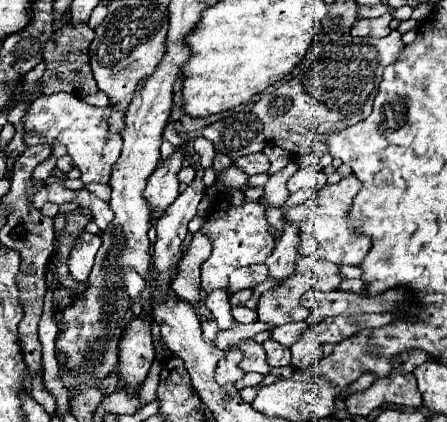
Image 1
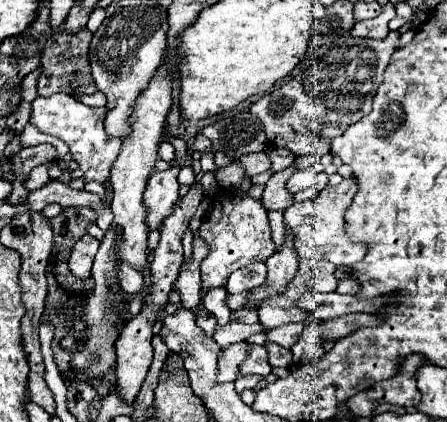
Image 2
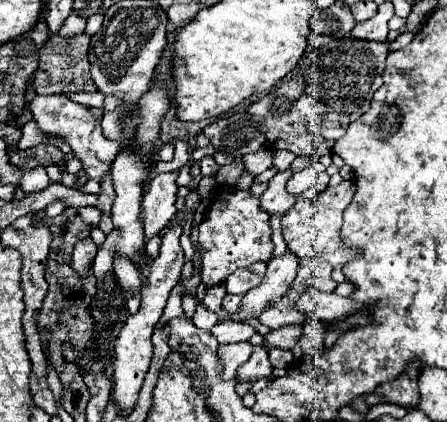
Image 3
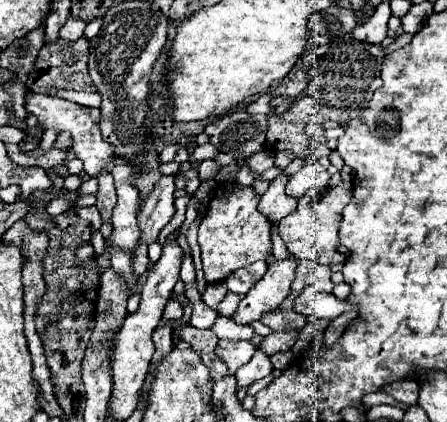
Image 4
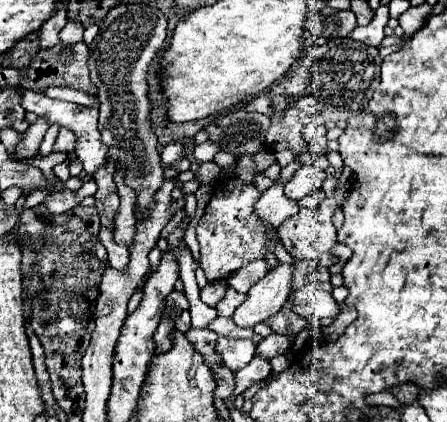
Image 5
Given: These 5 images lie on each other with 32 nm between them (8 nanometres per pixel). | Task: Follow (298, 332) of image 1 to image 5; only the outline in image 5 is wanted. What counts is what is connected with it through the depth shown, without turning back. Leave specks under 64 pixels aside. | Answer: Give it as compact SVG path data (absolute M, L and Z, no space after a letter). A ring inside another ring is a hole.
M270 334L268 338L260 340L260 344L258 344L258 356L264 356L266 360L272 360L278 354L286 354L290 344L292 344L292 340L288 336Z

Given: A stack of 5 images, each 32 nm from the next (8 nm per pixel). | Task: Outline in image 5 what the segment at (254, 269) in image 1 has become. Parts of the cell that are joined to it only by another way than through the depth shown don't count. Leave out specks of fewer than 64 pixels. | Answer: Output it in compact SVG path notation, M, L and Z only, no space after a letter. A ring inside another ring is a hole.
M262 260L258 262L252 262L252 264L246 264L244 268L236 270L230 278L228 278L228 284L238 290L238 292L248 292L256 282L260 282L262 278L266 276L266 264Z

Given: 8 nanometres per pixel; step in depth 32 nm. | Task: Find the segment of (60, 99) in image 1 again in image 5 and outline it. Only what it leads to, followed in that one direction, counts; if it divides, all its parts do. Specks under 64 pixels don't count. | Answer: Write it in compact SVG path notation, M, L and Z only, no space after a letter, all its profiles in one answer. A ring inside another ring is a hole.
M20 90L22 96L22 106L28 112L36 112L38 116L48 118L50 124L60 124L70 128L76 134L76 156L82 162L82 168L86 174L94 174L98 166L106 164L106 154L108 154L108 146L104 146L100 142L100 132L98 132L98 108L88 108L88 106L80 106L80 104L72 104L72 102L64 102L64 100L52 100L48 96L44 96L42 92L34 92L34 90Z

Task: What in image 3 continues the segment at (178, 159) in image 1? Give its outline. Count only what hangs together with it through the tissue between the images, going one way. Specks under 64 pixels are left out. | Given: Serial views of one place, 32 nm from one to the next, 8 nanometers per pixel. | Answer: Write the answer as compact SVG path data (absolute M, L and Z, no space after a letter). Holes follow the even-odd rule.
M178 170L170 174L156 174L144 194L144 212L140 214L140 220L144 224L146 240L156 236L176 214L176 176Z

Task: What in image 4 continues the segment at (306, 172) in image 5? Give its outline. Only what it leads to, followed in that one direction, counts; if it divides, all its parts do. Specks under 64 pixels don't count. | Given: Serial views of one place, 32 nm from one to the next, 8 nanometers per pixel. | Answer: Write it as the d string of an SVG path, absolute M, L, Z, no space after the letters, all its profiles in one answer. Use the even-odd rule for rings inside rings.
M318 162L308 164L288 180L286 194L292 198L302 198L312 188L324 188L328 178L328 172Z

